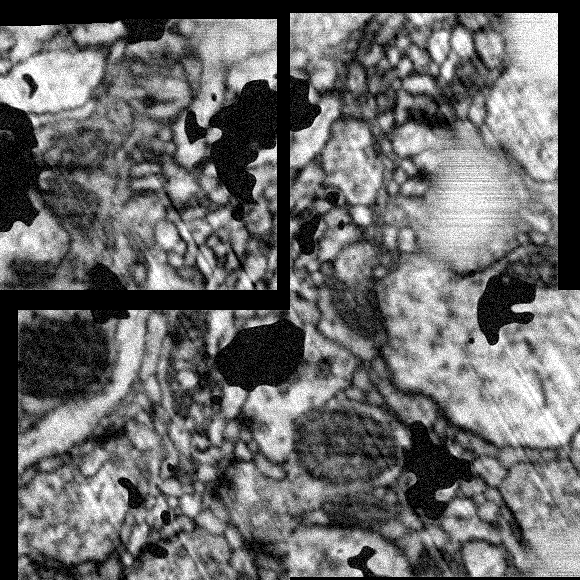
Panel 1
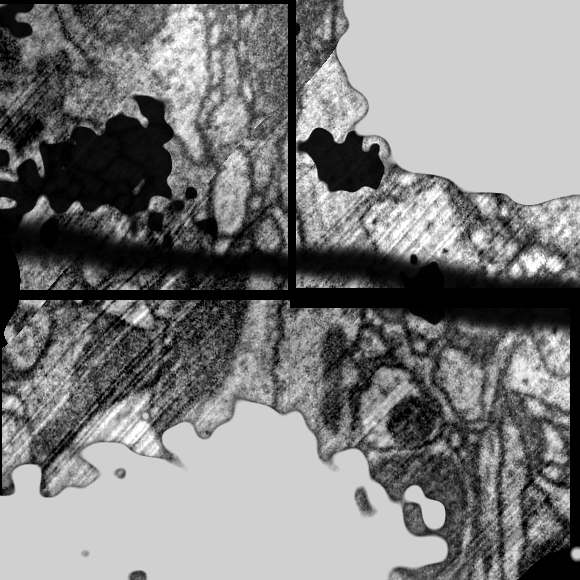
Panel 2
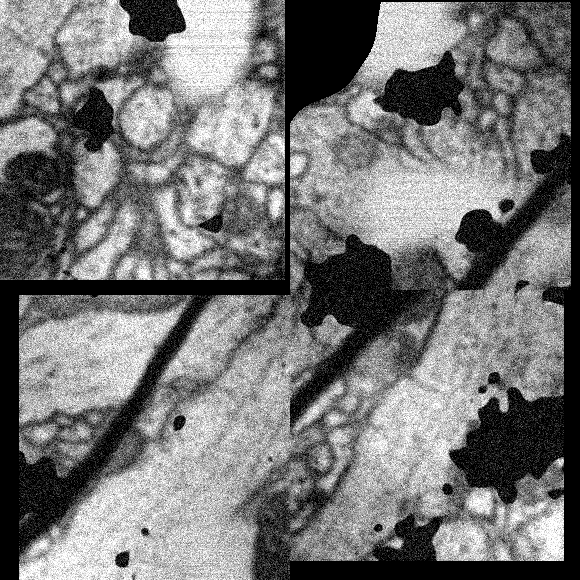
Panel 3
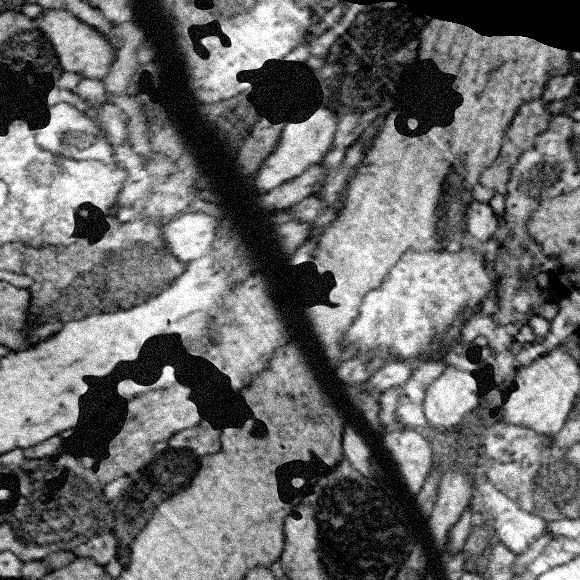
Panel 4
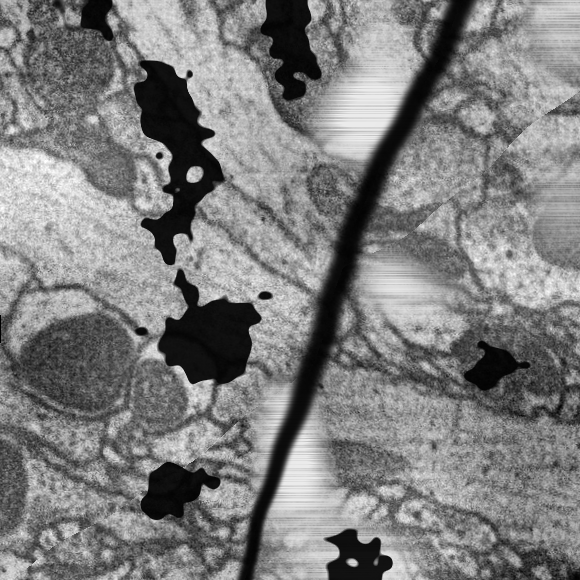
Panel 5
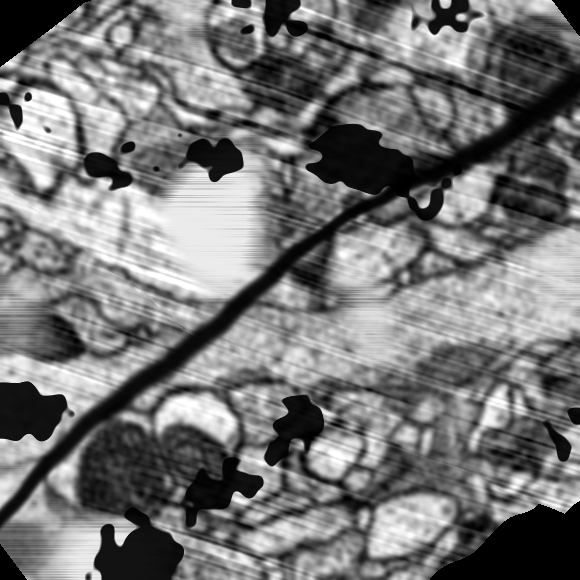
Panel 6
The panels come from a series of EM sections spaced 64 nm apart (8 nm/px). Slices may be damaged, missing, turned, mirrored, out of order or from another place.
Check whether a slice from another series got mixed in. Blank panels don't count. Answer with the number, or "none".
1

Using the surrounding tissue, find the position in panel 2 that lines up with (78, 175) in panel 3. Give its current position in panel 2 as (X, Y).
(450, 396)

